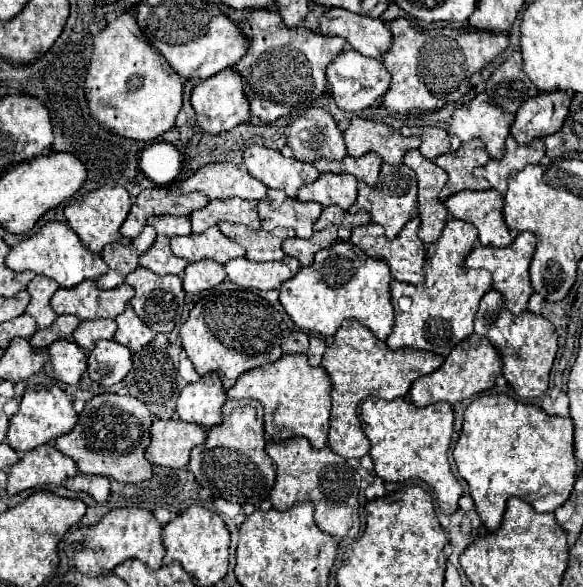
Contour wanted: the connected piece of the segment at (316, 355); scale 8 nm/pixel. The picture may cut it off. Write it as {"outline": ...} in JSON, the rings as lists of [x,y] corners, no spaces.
{"outline":[[[311,334],[311,346],[309,346],[309,352],[307,352],[307,356],[309,356],[309,364],[311,364],[311,366],[319,366],[319,364],[321,364],[321,358],[323,358],[325,348],[327,348],[325,340],[323,340],[321,336]]]}

